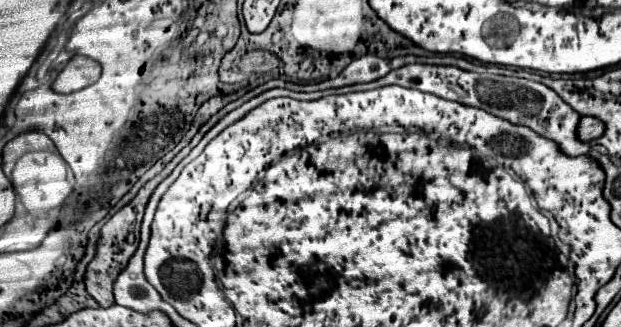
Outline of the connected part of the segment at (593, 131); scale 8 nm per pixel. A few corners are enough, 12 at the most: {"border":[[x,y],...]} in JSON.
{"border":[[591,116],[581,118],[579,138],[593,140],[605,132],[603,122]]}

